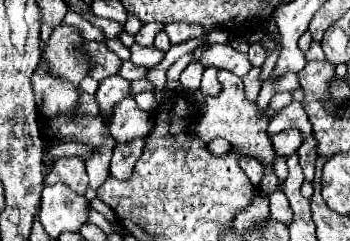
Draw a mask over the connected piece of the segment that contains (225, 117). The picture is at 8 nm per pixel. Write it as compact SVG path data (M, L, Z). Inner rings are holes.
M218 70L218 82L222 84L222 94L216 96L216 98L202 96L198 90L192 92L192 98L202 106L200 126L196 128L196 134L200 134L200 138L204 138L204 142L210 142L212 138L222 136L232 146L240 148L244 156L252 156L260 164L264 164L264 168L274 170L276 154L272 150L272 140L266 134L266 128L268 128L268 108L260 110L256 102L246 100L244 84L242 84L242 80L236 74L232 74L228 70Z

